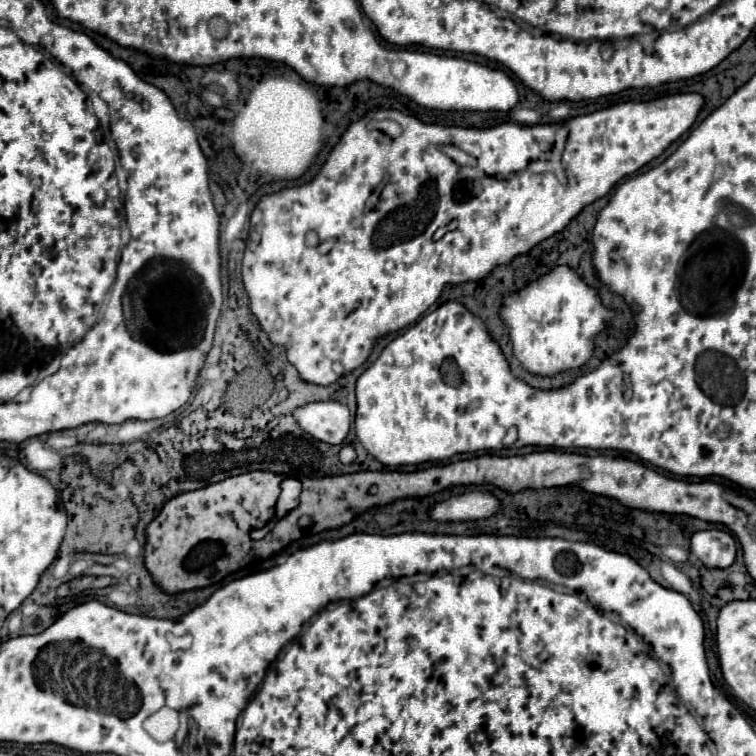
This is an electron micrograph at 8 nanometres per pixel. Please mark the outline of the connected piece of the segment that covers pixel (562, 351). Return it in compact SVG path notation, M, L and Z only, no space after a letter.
M557 265L523 289L505 293L501 321L509 329L513 355L521 367L539 377L583 367L595 351L595 335L603 331L615 311L603 305L599 291L589 287L569 265Z

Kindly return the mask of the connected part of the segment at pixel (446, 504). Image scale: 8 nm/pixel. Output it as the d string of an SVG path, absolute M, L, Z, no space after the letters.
M471 491L451 497L433 507L433 517L437 521L471 521L487 519L497 513L499 501L485 491Z

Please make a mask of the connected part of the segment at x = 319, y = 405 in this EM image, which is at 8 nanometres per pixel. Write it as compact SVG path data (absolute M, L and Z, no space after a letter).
M333 400L309 403L293 415L309 435L330 445L341 445L352 425L349 407Z

